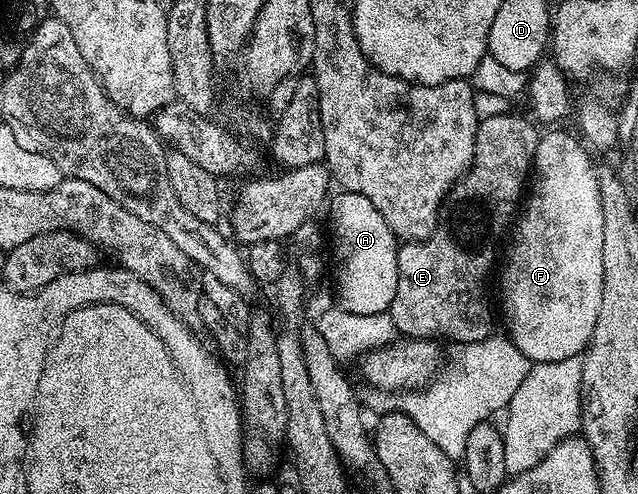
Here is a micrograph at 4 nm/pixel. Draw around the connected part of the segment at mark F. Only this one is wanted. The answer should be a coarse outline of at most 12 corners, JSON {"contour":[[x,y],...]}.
{"contour":[[541,134],[500,271],[506,335],[579,356],[602,305],[589,148]]}

